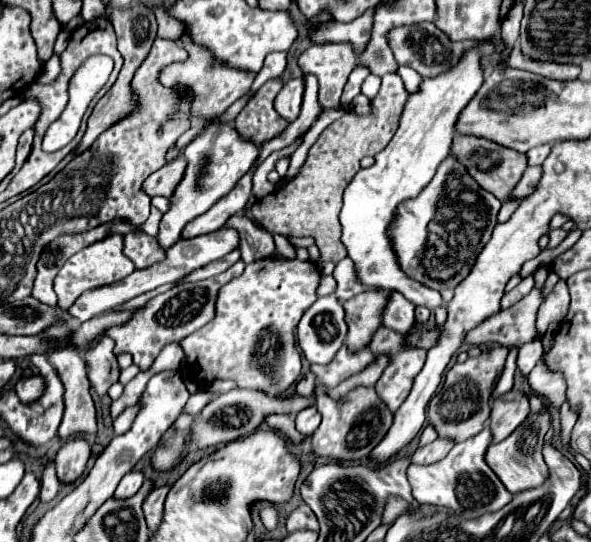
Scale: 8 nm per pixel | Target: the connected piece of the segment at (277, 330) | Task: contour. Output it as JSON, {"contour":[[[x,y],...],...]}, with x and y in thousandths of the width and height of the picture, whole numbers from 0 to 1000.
{"contour":[[[464,474],[430,482],[416,489],[413,504],[372,533],[365,555],[365,585],[359,596],[345,600],[338,611],[318,618],[305,629],[315,666],[321,673],[328,699],[342,707],[359,707],[365,699],[396,699],[403,714],[443,718],[453,729],[481,725],[504,696],[511,681],[511,662],[501,644],[497,611],[514,581],[514,574],[535,555],[535,530],[541,522],[541,504],[531,485],[514,482],[470,482]]]}

